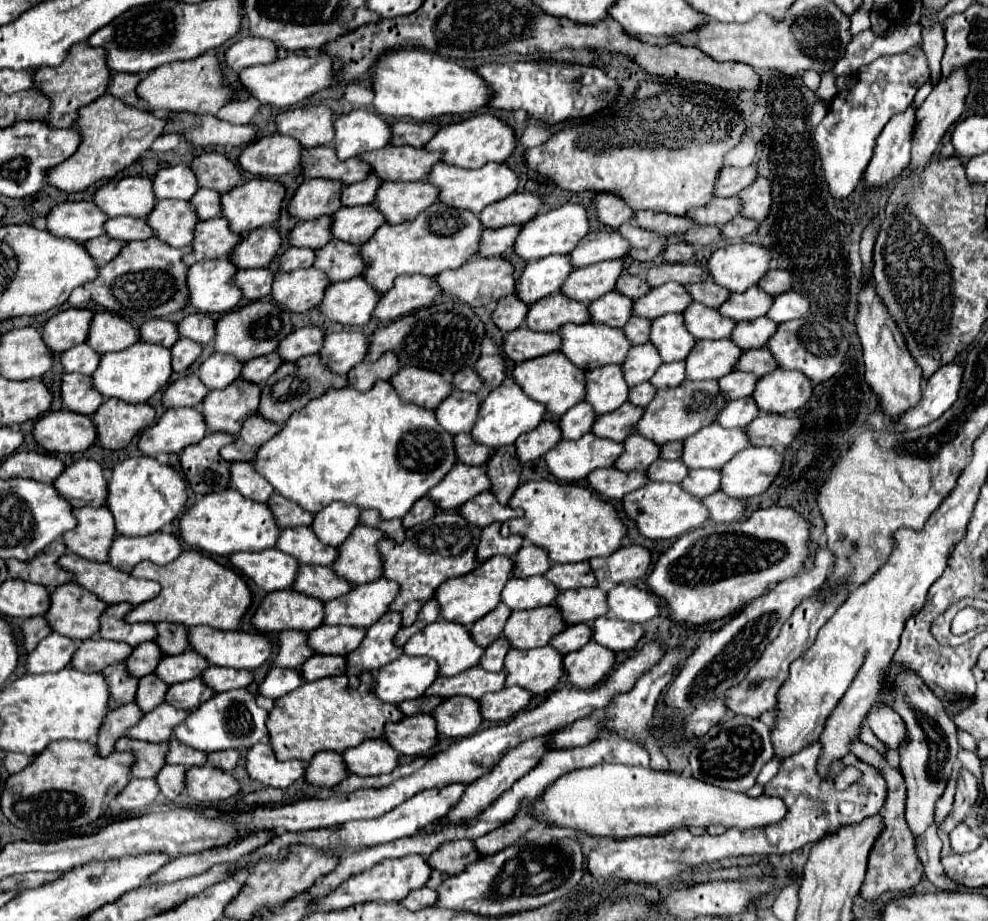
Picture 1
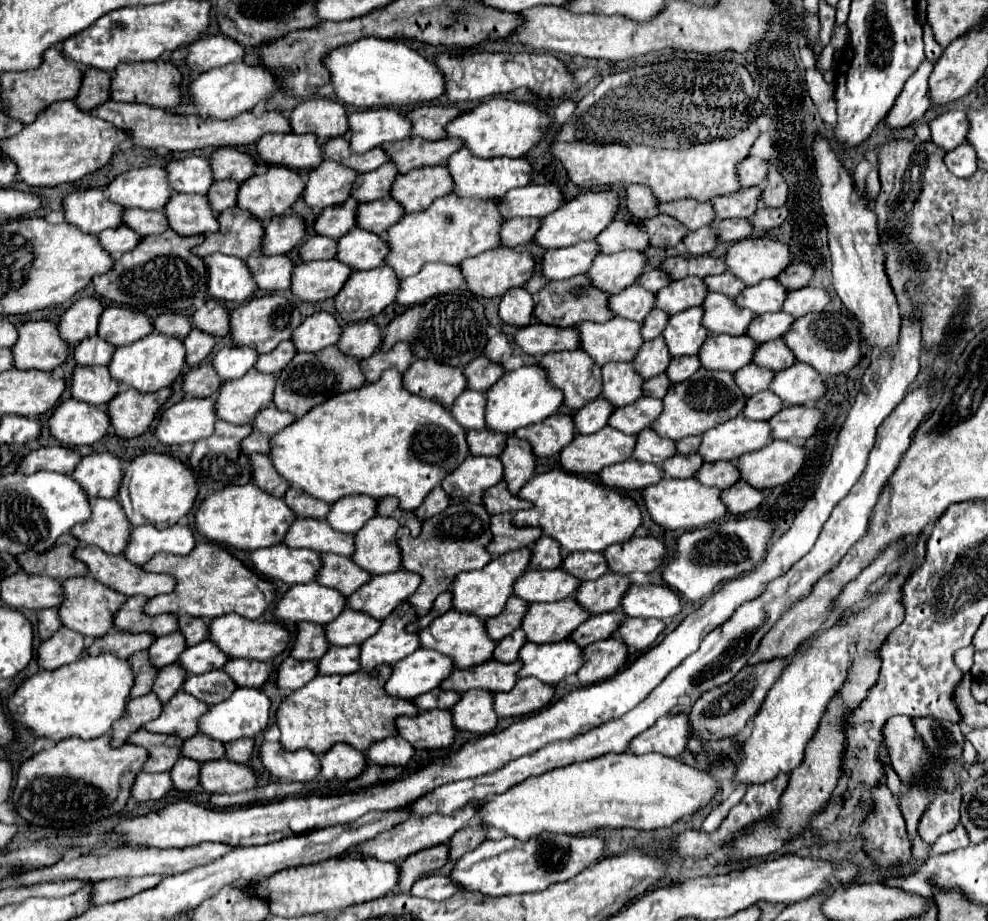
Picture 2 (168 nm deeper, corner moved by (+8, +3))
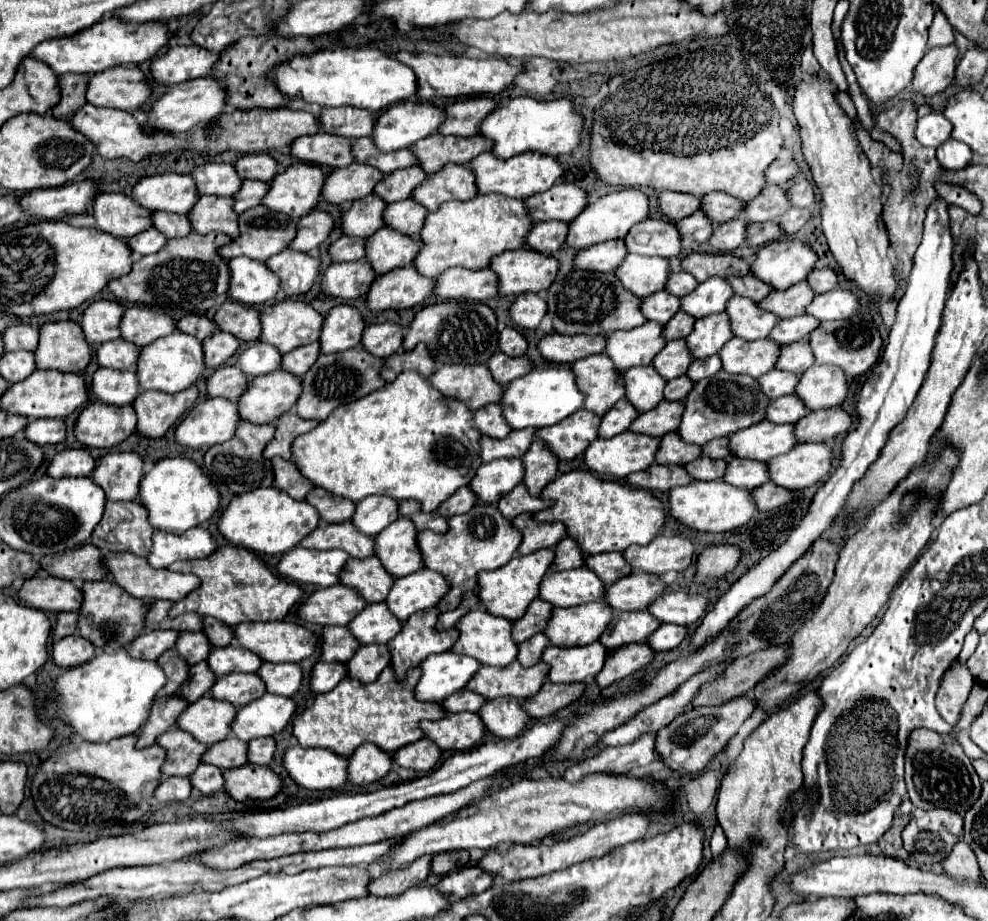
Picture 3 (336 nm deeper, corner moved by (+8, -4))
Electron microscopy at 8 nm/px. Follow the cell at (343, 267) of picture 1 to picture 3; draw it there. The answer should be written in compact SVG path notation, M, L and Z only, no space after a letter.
M382 227L378 233L374 233L368 239L370 239L370 247L366 247L366 259L370 261L370 265L378 275L398 267L406 267L422 245L418 243L418 239L396 233L386 227Z

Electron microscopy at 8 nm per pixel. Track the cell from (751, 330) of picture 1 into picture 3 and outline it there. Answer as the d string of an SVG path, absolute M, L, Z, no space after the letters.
M800 315L794 319L780 319L774 327L774 331L770 331L768 339L776 341L778 345L788 345L794 341L806 341L810 331L814 331L818 327L818 319L810 317L810 315Z

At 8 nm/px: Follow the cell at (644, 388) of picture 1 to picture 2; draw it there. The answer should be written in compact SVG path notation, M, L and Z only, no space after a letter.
M660 374L660 376L654 376L654 378L648 378L646 384L644 384L644 396L652 396L652 398L664 398L668 388L670 388L670 378L666 374Z

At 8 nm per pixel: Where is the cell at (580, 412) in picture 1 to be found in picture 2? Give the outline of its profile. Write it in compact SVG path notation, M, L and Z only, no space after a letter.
M606 398L592 400L590 404L586 404L586 408L580 408L574 414L576 430L580 434L594 434L608 424L608 418L612 412L614 412L614 406L610 400L606 400Z

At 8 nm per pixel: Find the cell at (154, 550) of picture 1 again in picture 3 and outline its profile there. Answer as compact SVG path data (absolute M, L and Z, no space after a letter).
M192 527L180 535L156 531L152 535L152 549L146 557L150 567L162 569L180 559L204 559L218 545L212 541L212 535L204 527Z

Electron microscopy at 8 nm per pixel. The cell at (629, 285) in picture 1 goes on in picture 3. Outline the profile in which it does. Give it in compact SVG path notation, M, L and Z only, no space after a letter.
M672 273L672 275L668 277L668 281L666 281L664 291L672 293L672 295L676 295L676 297L684 297L684 295L688 295L696 285L698 285L698 283L696 283L696 279L694 279L692 275L688 275L688 273Z

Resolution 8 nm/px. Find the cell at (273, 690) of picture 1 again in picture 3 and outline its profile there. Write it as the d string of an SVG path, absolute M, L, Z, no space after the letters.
M316 663L310 671L310 691L312 693L326 693L332 691L338 681L346 677L344 663Z

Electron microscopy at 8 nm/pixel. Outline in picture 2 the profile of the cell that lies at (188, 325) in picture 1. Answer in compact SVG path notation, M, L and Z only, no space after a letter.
M208 300L200 310L194 312L192 324L202 328L204 332L210 332L212 336L228 336L230 332L230 310L218 302Z

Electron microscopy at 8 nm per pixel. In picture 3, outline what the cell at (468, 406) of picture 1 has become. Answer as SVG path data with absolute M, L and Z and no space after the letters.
M488 403L486 407L478 409L478 413L474 413L472 419L474 419L474 427L478 427L478 431L482 431L482 435L486 437L502 439L512 431L504 421L498 403Z

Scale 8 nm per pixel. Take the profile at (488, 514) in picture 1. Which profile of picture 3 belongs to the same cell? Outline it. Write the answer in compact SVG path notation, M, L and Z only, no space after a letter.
M524 485L514 487L514 491L510 491L508 495L504 495L498 501L498 509L504 515L504 519L514 519L520 513L536 513L536 511L546 509L550 505L552 505L550 501L542 501L538 497L530 497Z

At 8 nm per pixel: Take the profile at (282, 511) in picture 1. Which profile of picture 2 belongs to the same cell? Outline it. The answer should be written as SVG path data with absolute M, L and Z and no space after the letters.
M290 486L290 490L286 492L284 500L292 508L292 512L296 516L302 516L302 518L326 518L330 508L332 508L328 504L328 510L326 510L326 502L306 494L302 488L298 490L298 486Z

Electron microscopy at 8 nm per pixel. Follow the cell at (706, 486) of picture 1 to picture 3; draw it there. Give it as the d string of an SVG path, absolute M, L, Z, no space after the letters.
M728 459L726 473L722 475L724 483L732 483L734 487L756 489L768 481L766 463L750 461L750 459Z

